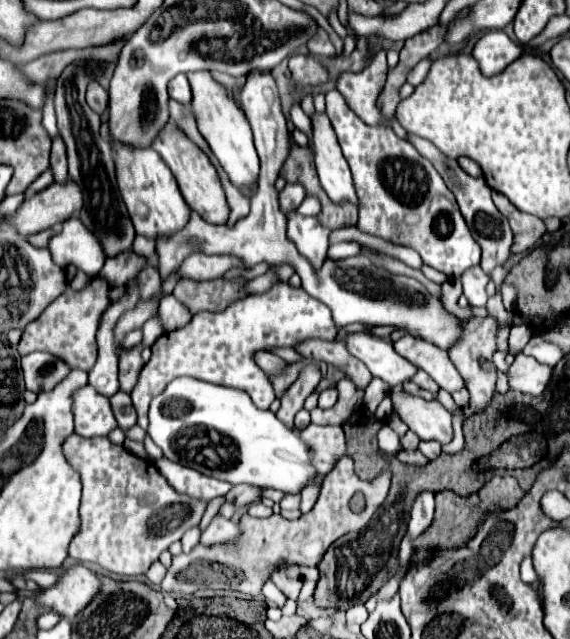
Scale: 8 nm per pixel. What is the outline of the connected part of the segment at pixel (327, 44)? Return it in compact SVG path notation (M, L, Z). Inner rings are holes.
M319 27L317 35L307 43L307 49L309 49L313 55L325 55L325 57L335 55L335 47L333 47L333 43L329 41L325 29L321 29L321 27Z

